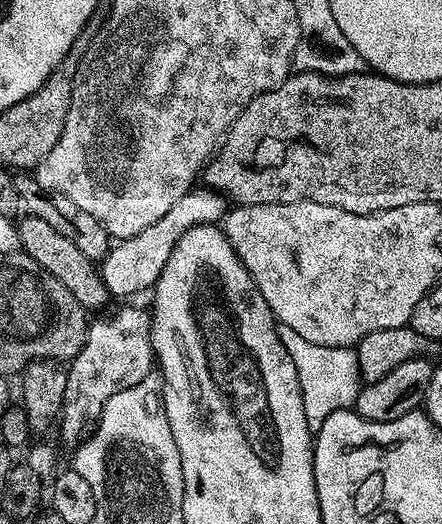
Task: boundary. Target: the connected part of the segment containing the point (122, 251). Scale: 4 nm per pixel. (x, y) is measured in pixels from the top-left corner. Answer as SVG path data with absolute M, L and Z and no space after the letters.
M193 188L174 204L174 208L170 208L170 212L166 212L166 216L162 216L162 220L158 220L158 224L150 224L150 228L138 232L138 236L119 239L98 266L99 276L109 295L113 299L132 300L135 299L132 298L135 294L140 294L143 290L151 291L158 276L162 276L162 268L166 268L166 260L170 260L170 252L180 237L191 226L223 223L229 209L229 199L219 190Z

